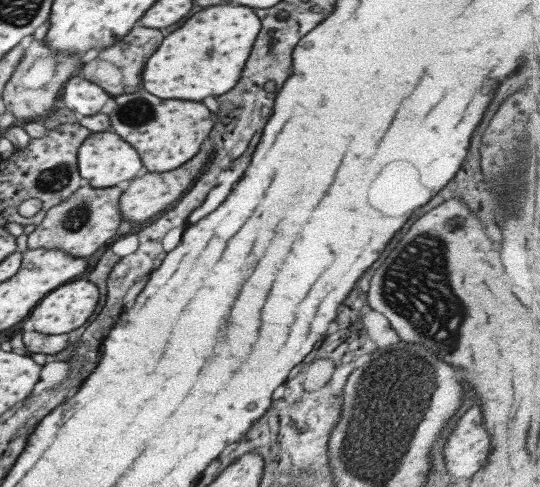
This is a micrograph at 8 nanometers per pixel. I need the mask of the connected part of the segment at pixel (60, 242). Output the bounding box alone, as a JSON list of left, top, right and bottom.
[28,186,122,258]

